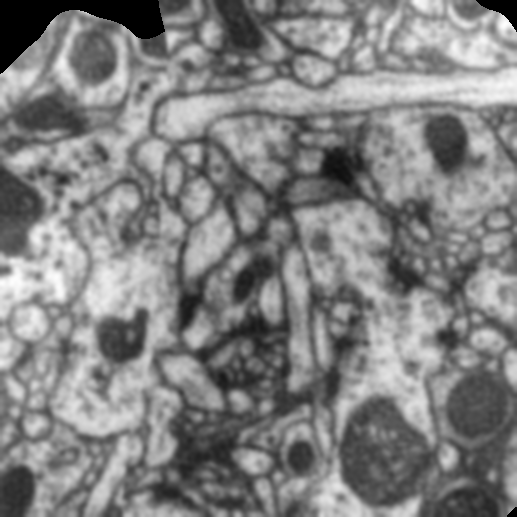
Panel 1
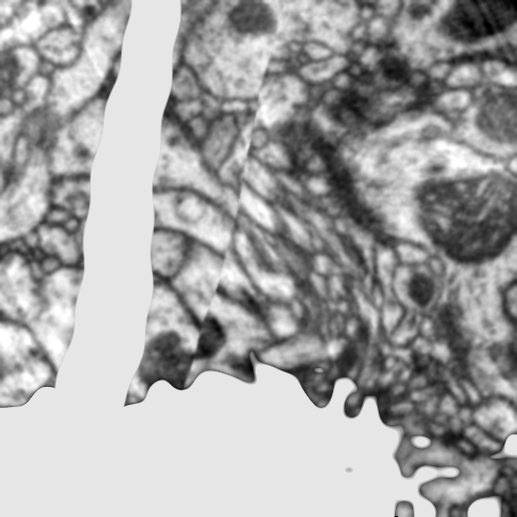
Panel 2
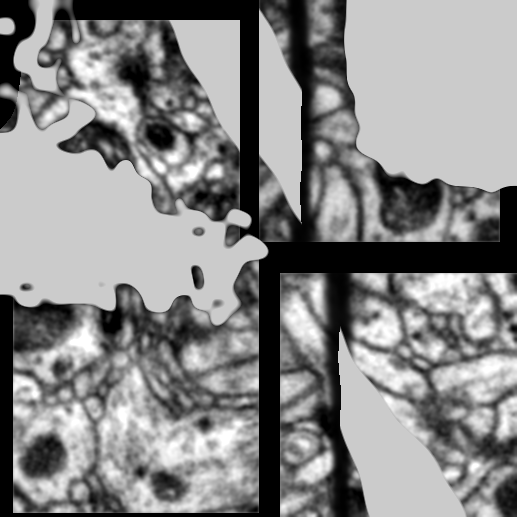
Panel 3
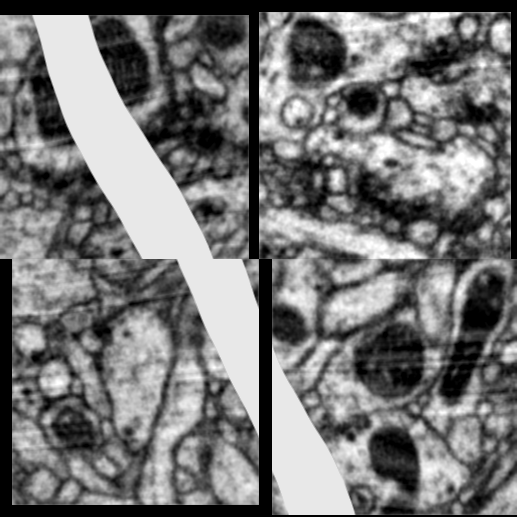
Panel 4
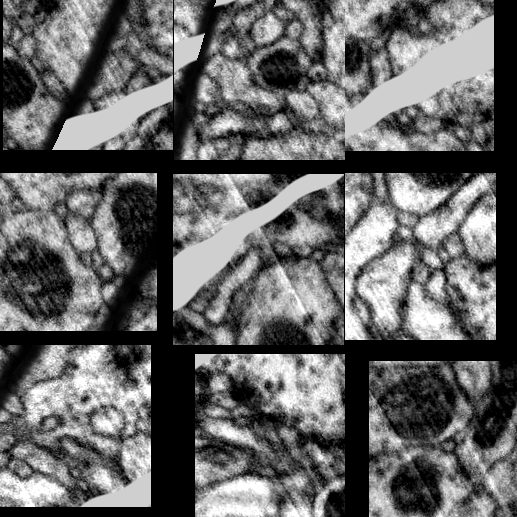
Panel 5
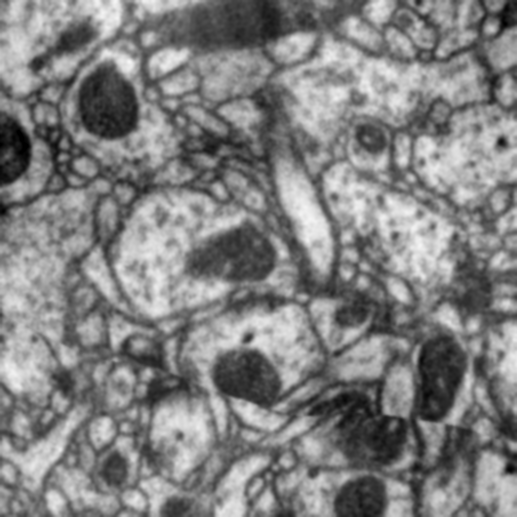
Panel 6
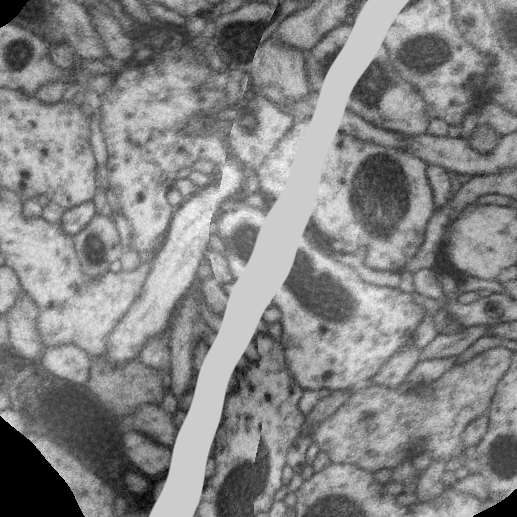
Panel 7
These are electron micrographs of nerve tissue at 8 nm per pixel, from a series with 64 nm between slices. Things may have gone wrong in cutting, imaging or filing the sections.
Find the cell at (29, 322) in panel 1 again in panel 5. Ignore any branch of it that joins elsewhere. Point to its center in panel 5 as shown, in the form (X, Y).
(508, 490)

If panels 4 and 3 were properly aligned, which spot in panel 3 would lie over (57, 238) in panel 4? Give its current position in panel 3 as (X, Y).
(148, 385)

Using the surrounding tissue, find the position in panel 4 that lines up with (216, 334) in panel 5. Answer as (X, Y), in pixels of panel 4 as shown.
(155, 311)

